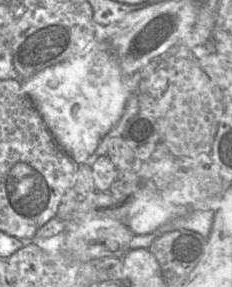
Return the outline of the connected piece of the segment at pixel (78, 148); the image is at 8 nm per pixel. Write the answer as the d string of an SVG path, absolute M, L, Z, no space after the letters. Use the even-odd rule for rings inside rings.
M96 40L79 55L74 55L21 80L21 85L41 115L56 143L79 167L97 158L94 157L94 153L99 142L118 122L124 112L128 98L138 91L140 82L140 72L130 76L125 75L108 43Z

